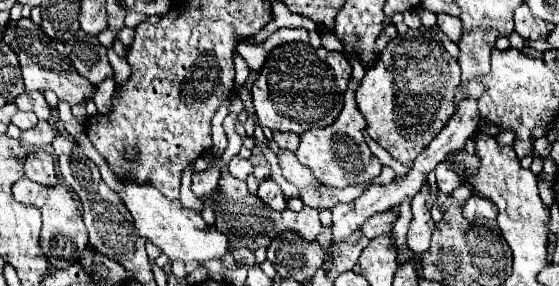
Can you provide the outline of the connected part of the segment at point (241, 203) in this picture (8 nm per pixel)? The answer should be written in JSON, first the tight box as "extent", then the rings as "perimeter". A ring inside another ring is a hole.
{"extent":[203,166,321,270],"perimeter":[[[227,166],[220,169],[221,176],[219,186],[217,186],[217,196],[203,200],[203,206],[213,204],[215,208],[215,228],[219,228],[221,234],[229,236],[229,250],[227,254],[221,258],[223,266],[227,270],[235,270],[239,268],[239,262],[231,256],[233,250],[237,248],[249,248],[249,250],[257,250],[257,248],[267,248],[271,244],[273,238],[277,238],[283,232],[293,232],[297,236],[301,236],[307,242],[313,242],[321,230],[321,222],[319,222],[319,210],[313,210],[309,206],[303,206],[301,212],[293,212],[293,210],[283,210],[283,212],[275,212],[269,206],[265,206],[263,202],[259,202],[257,196],[249,194],[247,184],[243,180],[237,180],[229,174]]]}

